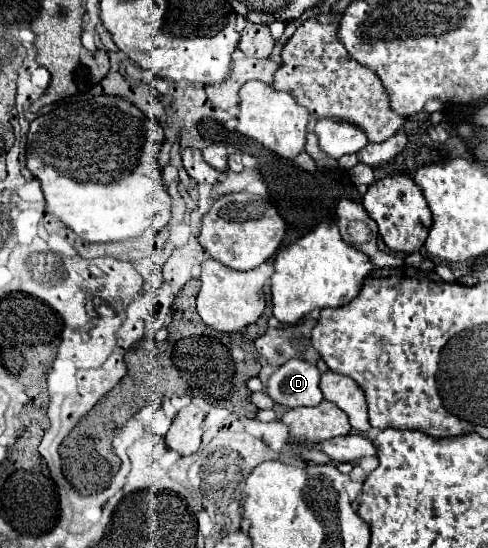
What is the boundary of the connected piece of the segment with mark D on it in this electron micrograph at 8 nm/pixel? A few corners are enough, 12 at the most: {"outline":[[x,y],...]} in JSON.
{"outline":[[289,360],[267,382],[285,408],[317,406],[321,372]]}

